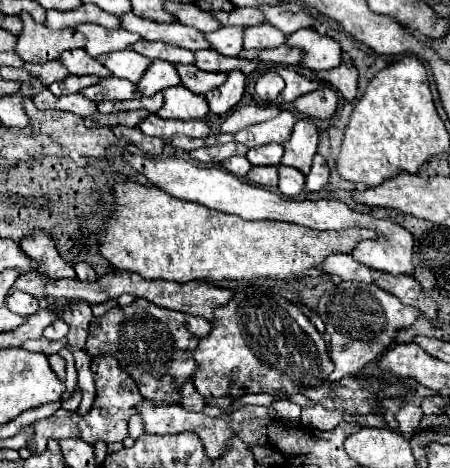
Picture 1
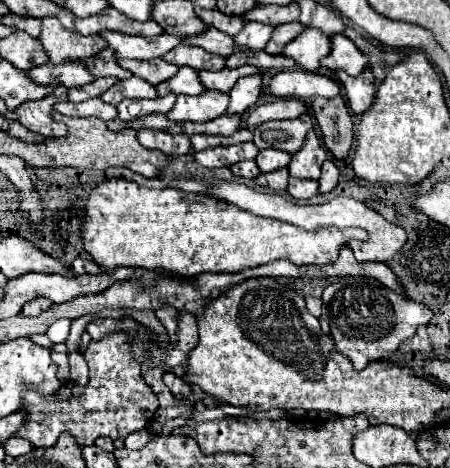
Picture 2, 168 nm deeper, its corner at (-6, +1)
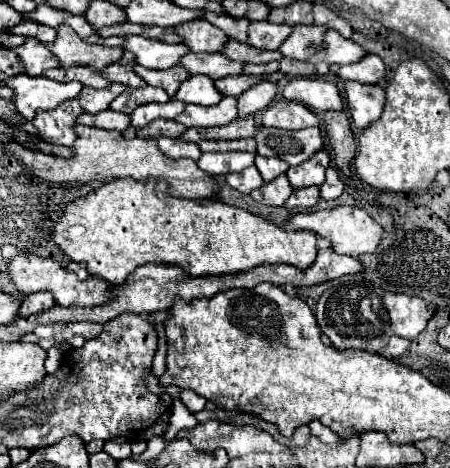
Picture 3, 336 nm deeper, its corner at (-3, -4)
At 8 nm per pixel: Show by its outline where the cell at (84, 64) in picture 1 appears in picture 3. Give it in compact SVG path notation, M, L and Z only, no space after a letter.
M125 53L117 63L107 65L101 71L101 75L111 83L123 83L127 87L143 87L145 81L139 75L135 75L133 65L135 65L135 61L131 61L131 53Z

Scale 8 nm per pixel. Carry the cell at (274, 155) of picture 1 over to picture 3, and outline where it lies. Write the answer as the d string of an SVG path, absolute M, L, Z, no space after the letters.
M259 155L255 157L255 167L259 169L263 181L271 181L271 179L283 175L289 169L289 165L285 161L281 161L279 157L267 159L267 157L259 157Z

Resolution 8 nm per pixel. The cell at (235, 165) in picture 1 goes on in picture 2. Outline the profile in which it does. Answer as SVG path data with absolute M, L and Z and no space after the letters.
M254 160L238 162L238 164L234 164L230 170L234 172L234 176L242 176L242 178L250 178L250 180L254 180L254 178L260 174L260 170L258 170L258 166L256 166Z

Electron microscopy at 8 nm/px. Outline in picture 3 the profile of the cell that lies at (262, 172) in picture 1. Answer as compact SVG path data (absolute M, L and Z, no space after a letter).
M279 175L277 179L263 183L259 189L251 191L251 197L265 205L283 205L291 193L293 193L293 187L289 185L287 177Z

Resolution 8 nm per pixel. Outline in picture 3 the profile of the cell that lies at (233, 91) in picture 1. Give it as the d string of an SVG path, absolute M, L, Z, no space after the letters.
M261 81L257 85L253 85L251 89L247 89L245 93L241 93L237 97L237 109L239 109L239 117L247 117L247 115L253 115L261 109L265 109L273 97L277 93L277 85L275 83L269 83L269 81Z

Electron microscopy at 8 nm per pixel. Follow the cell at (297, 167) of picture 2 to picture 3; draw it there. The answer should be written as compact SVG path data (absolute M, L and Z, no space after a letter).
M317 151L311 159L303 161L297 167L289 167L287 179L293 189L321 185L325 181L325 169L329 165L329 155L325 151Z

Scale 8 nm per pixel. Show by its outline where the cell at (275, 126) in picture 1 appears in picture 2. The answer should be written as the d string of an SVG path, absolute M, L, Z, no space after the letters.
M300 116L296 120L274 120L274 122L266 122L260 124L258 128L254 128L254 144L264 150L264 148L276 148L276 150L284 150L290 154L296 154L304 140L306 134L312 130L312 120L310 116Z

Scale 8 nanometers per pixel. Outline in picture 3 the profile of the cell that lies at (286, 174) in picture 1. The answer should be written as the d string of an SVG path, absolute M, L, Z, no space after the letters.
M303 187L295 189L291 197L285 201L285 207L313 207L319 199L319 187Z

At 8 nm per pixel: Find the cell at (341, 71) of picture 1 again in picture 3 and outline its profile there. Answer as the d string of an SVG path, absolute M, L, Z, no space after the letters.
M345 81L347 105L357 129L365 129L371 121L381 117L385 105L385 91L379 85L363 85Z

